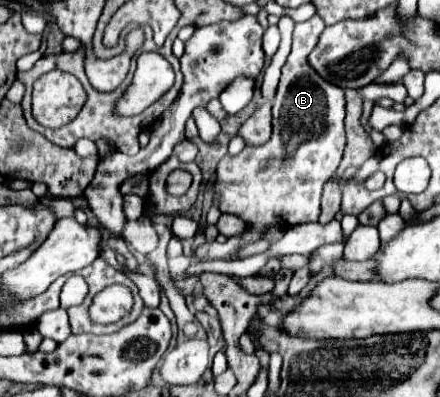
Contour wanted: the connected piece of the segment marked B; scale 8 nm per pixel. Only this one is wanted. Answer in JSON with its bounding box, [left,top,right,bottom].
[214,16,346,260]

